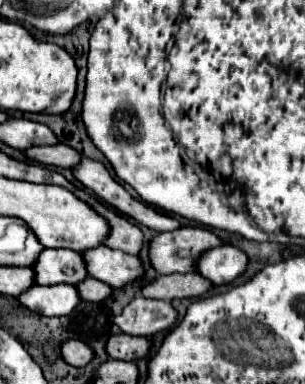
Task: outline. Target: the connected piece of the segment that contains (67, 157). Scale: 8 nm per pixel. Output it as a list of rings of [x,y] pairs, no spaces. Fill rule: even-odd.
[[[55,144],[55,146],[33,146],[27,150],[27,156],[31,160],[37,160],[41,164],[49,166],[61,166],[61,168],[73,168],[77,162],[81,162],[81,154],[67,146],[67,144]]]

